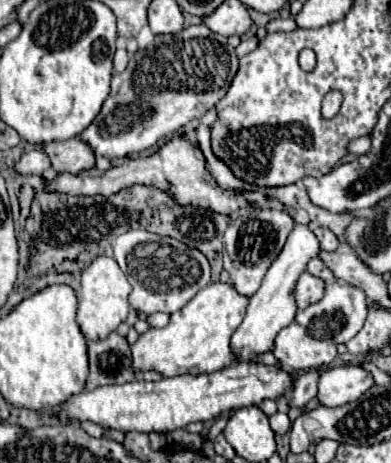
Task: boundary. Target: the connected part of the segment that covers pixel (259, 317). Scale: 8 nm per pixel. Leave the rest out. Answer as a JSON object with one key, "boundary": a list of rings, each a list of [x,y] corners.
{"boundary":[[[294,225],[292,233],[286,239],[284,249],[272,261],[272,267],[266,271],[260,289],[250,297],[244,321],[232,337],[232,347],[234,347],[234,353],[238,359],[252,361],[256,353],[272,351],[274,337],[278,335],[280,329],[290,325],[296,315],[296,299],[294,299],[296,281],[306,271],[308,261],[312,257],[316,257],[318,253],[320,253],[320,243],[318,243],[316,235],[312,233],[312,229],[308,225]]]}

